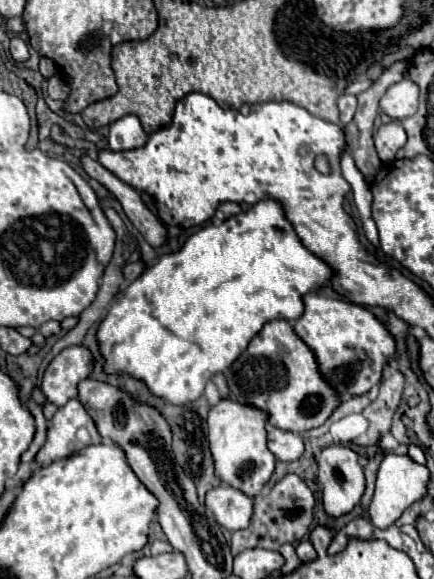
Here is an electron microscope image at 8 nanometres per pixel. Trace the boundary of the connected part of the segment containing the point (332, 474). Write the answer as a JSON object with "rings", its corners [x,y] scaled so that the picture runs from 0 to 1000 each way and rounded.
{"rings":[[[760,767],[747,770],[733,784],[728,784],[728,829],[742,836],[742,864],[747,864],[747,877],[756,888],[765,891],[788,891],[797,884],[806,884],[834,860],[839,853],[839,815],[829,805],[829,788],[783,767]]]}

